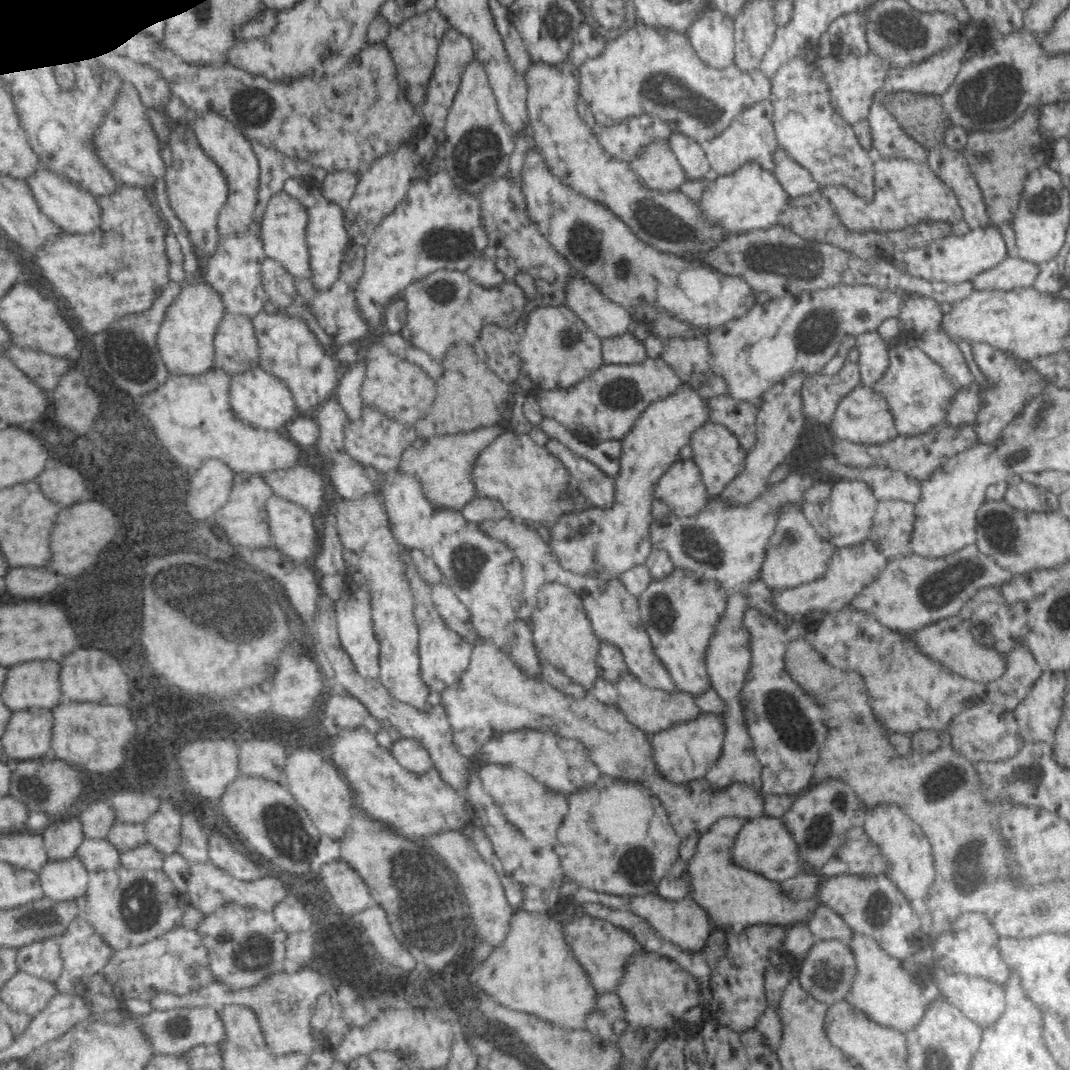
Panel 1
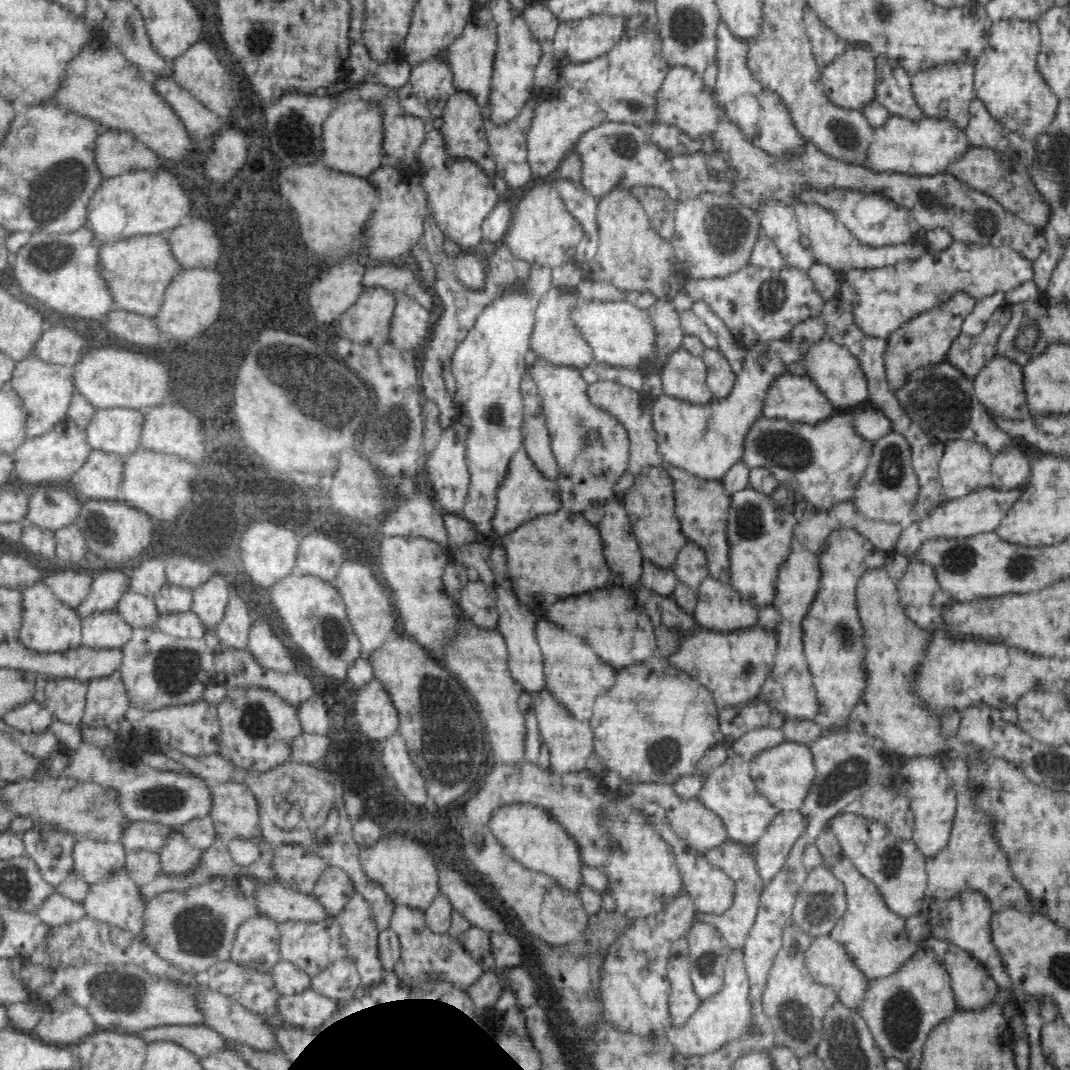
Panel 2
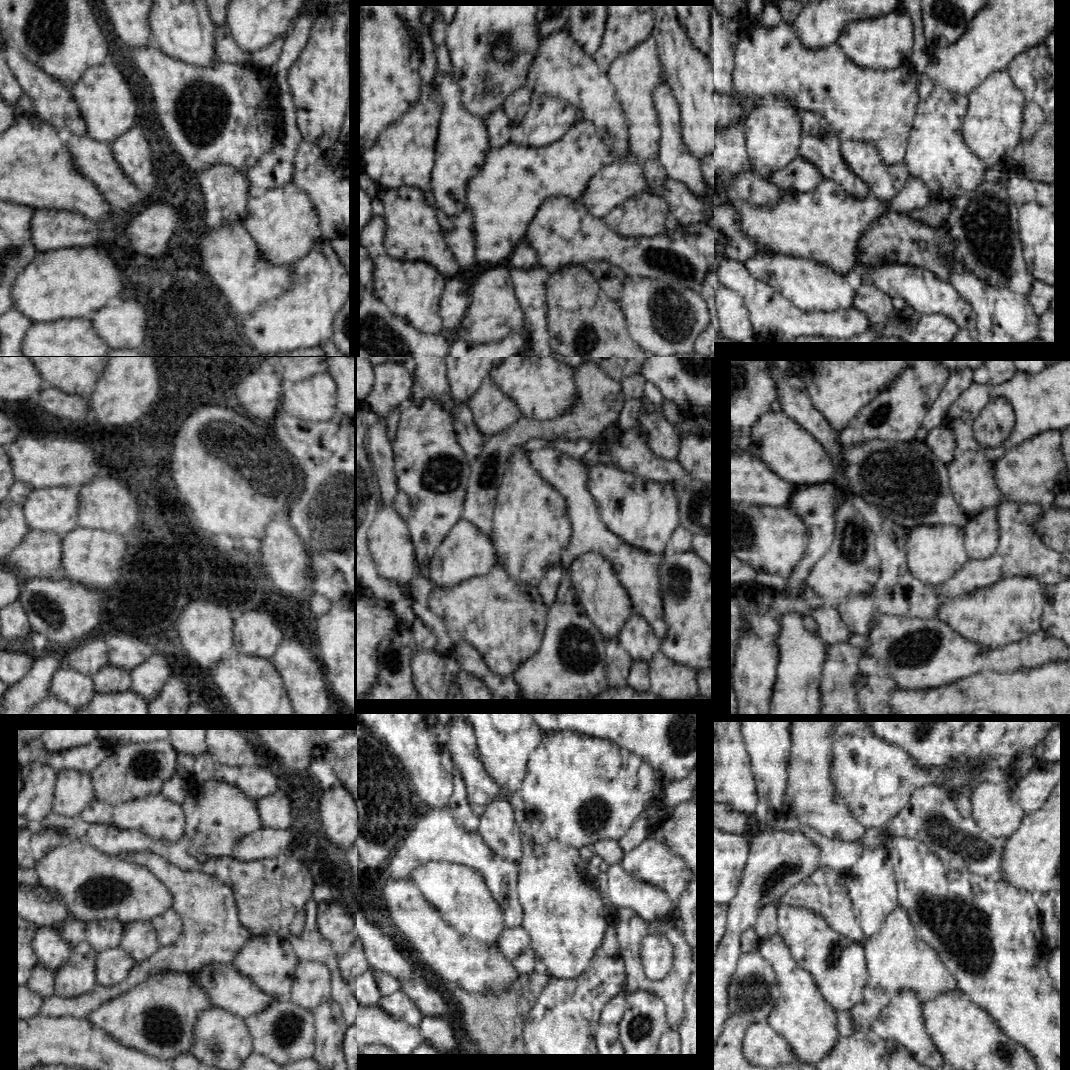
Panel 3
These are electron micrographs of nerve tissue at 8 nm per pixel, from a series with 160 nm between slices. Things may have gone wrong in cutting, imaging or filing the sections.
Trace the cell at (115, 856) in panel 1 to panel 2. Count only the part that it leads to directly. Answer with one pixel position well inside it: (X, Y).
(139, 612)

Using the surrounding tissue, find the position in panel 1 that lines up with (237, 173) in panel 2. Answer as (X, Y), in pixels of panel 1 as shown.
(74, 409)

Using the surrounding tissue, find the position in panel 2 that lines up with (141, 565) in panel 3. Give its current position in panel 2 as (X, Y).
(192, 486)

